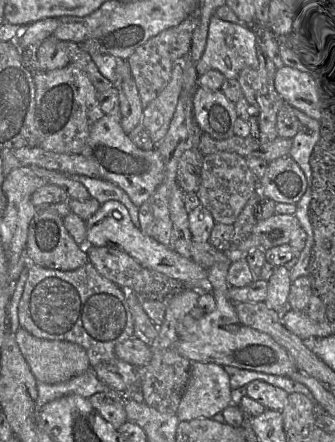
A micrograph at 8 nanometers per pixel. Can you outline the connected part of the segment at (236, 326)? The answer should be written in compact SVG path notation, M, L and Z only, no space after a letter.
M232 258L218 262L208 269L206 281L211 286L211 294L216 301L216 308L190 327L188 333L179 338L177 350L191 362L215 363L222 367L231 366L239 369L269 375L289 377L297 368L287 351L269 335L243 325L236 313L234 303L228 298L230 287L226 281Z

